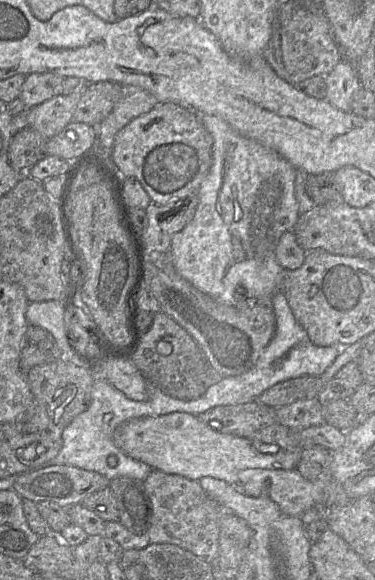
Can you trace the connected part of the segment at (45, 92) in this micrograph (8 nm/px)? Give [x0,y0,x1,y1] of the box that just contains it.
[19,72,64,108]

